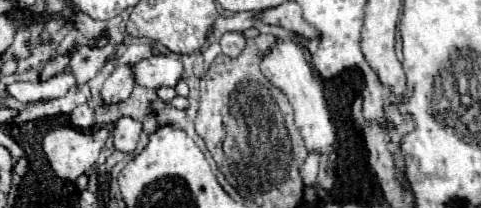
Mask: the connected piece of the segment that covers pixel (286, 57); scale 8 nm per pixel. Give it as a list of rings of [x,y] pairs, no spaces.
[[[275,41],[275,45],[271,49],[267,49],[267,53],[263,53],[261,73],[271,81],[271,85],[275,85],[277,89],[281,89],[287,95],[289,103],[295,109],[295,125],[297,125],[307,149],[317,151],[317,153],[329,153],[331,143],[335,141],[331,115],[329,115],[325,97],[323,97],[323,87],[311,75],[305,51],[299,45],[295,45],[293,41]]]

